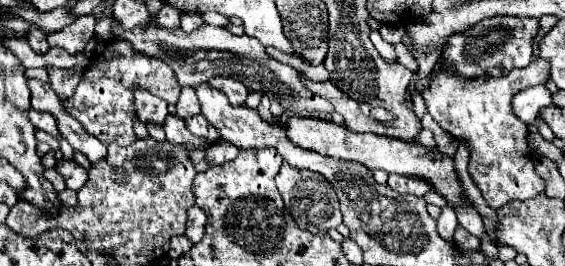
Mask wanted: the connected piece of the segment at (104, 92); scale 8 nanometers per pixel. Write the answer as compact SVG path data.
M110 39L102 55L92 59L92 65L86 67L82 81L76 87L76 93L66 101L64 109L104 145L118 143L126 147L136 139L132 129L132 117L134 117L132 87L144 87L168 103L176 103L180 95L176 75L164 61L134 51L128 41Z

